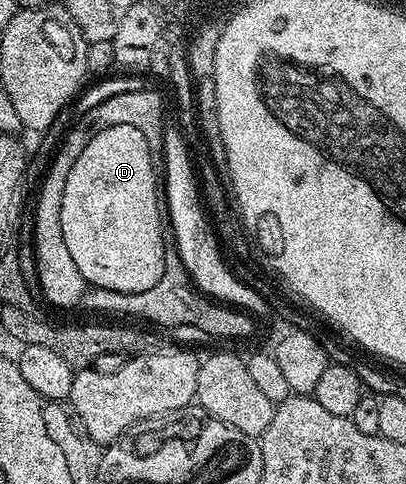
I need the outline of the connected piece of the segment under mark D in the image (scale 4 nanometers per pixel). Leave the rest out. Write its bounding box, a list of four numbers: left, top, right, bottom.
[62,124,164,293]

